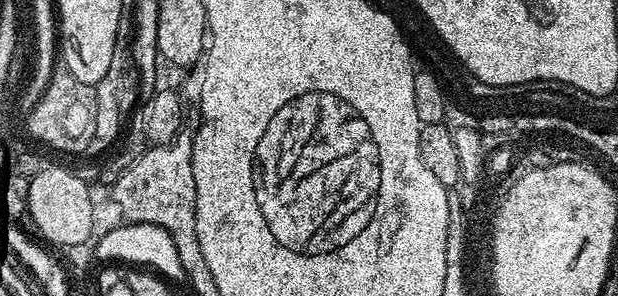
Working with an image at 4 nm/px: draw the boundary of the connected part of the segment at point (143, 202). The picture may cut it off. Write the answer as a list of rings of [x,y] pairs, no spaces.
[[[151,147],[123,172],[113,185],[113,199],[126,222],[155,224],[172,230],[173,225],[192,224],[195,219],[196,183],[188,148]]]

